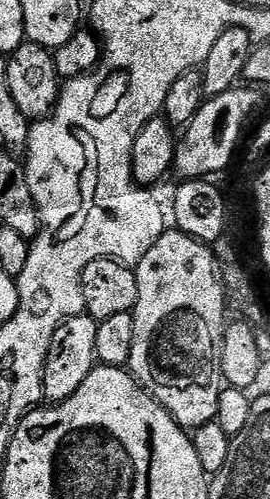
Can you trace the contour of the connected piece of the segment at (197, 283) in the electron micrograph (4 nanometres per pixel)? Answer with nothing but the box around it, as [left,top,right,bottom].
[129,231,228,431]

